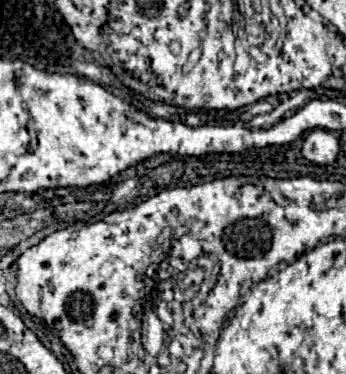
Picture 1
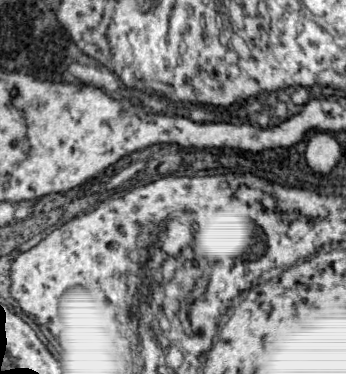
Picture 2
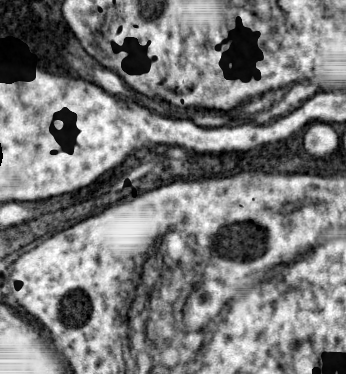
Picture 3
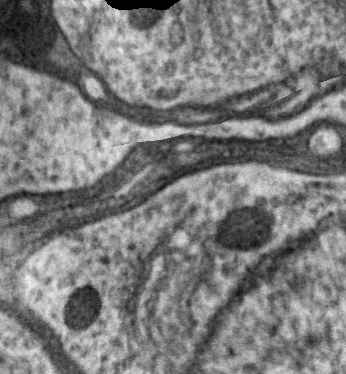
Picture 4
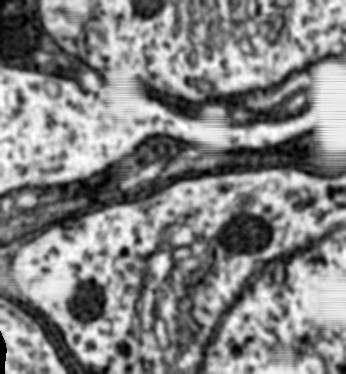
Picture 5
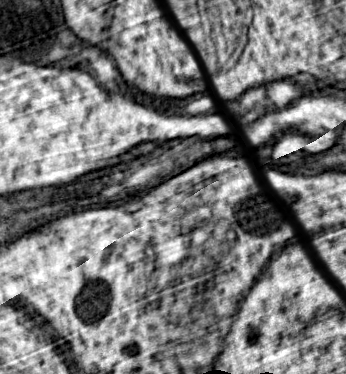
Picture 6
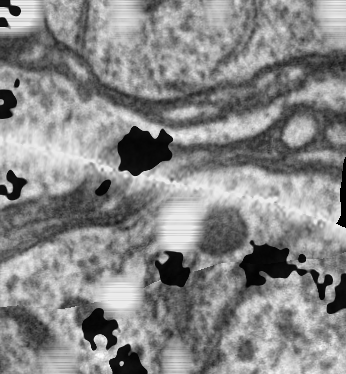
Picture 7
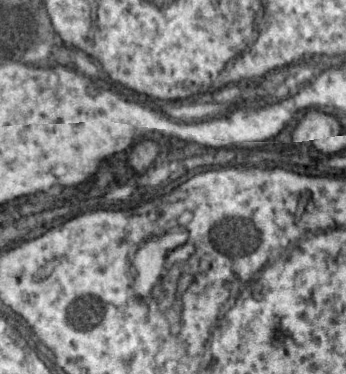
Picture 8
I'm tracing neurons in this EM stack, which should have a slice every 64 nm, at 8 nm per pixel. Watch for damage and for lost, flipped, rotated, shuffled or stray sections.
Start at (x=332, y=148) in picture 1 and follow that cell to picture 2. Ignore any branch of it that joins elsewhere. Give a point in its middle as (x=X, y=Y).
(x=323, y=152)

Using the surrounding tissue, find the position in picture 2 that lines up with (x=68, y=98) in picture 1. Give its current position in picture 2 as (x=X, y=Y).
(x=66, y=106)

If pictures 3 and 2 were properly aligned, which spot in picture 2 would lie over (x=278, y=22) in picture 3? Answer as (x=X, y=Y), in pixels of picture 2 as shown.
(x=263, y=18)

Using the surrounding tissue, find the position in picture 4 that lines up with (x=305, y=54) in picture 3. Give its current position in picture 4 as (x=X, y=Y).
(x=295, y=52)

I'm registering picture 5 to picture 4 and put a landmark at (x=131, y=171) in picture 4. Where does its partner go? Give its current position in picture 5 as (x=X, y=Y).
(x=139, y=164)

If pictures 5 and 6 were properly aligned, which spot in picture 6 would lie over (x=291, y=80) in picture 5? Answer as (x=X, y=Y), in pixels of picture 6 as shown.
(x=245, y=98)

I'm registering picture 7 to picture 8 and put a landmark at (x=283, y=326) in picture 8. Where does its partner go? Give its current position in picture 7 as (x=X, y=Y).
(x=293, y=324)

